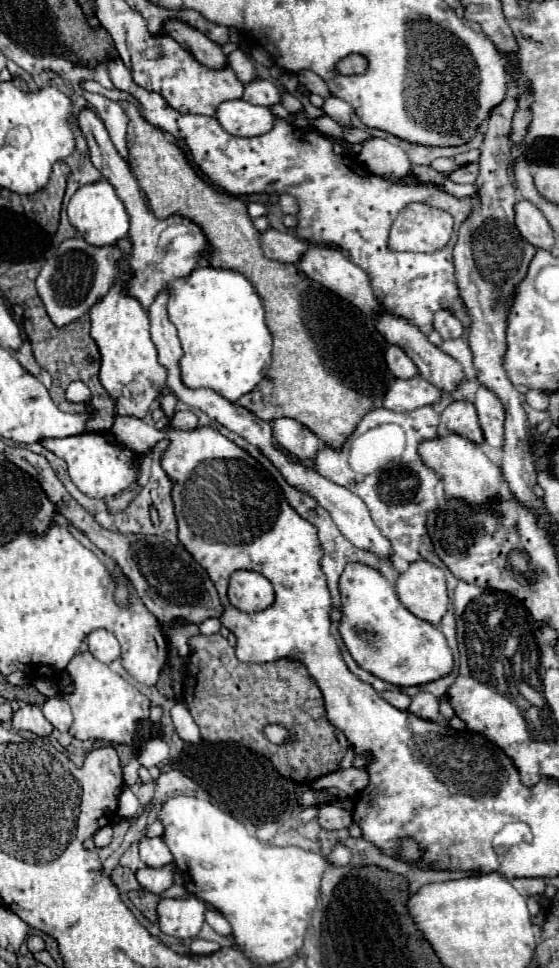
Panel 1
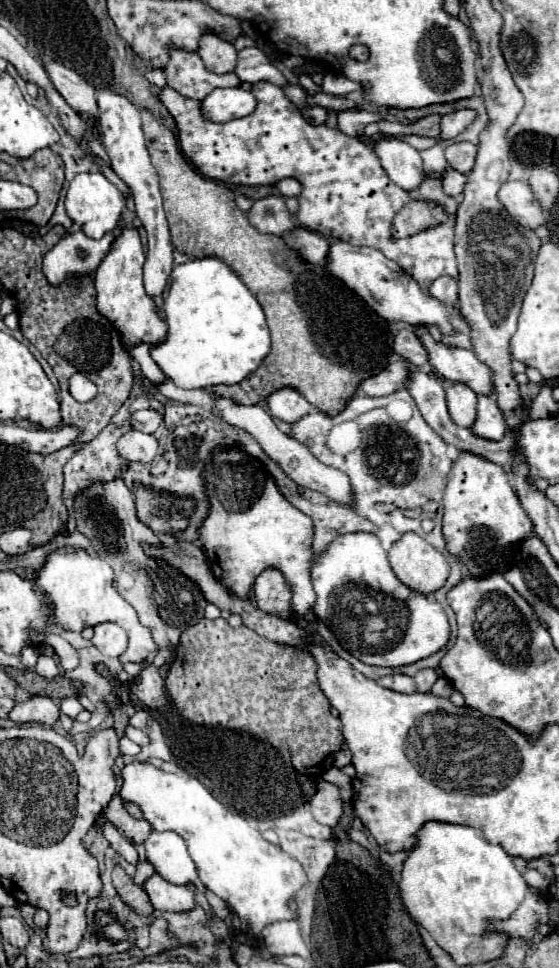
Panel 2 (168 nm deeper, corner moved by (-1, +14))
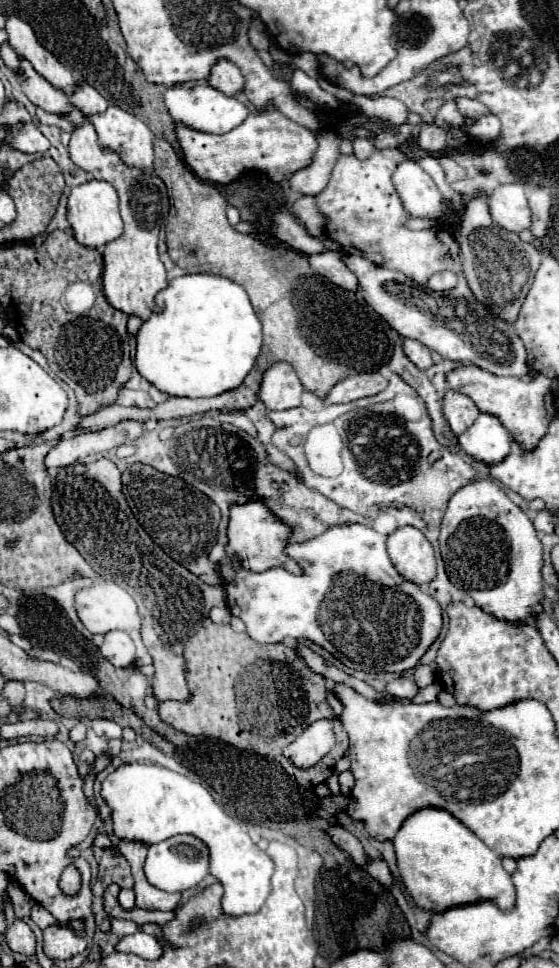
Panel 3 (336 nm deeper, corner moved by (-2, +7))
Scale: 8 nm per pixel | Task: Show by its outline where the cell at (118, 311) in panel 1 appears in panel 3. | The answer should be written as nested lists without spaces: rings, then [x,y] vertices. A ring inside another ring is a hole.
[[[19,57],[19,59],[21,59],[19,69],[17,69],[21,75],[19,85],[21,85],[21,91],[29,97],[29,101],[33,105],[45,109],[47,113],[61,115],[63,119],[67,119],[75,125],[75,129],[71,131],[71,141],[69,141],[71,161],[77,167],[91,173],[95,179],[111,183],[119,193],[119,205],[121,205],[121,217],[125,223],[125,231],[121,237],[117,237],[105,245],[105,251],[103,251],[103,293],[105,293],[105,299],[111,307],[119,309],[127,315],[135,315],[141,321],[147,321],[153,313],[161,311],[155,303],[155,295],[167,287],[165,267],[163,267],[159,253],[157,253],[159,227],[163,223],[165,211],[169,209],[167,189],[159,177],[155,177],[155,175],[143,177],[143,173],[139,173],[139,169],[127,169],[127,165],[123,165],[123,161],[119,161],[119,157],[115,157],[115,153],[105,153],[97,145],[97,135],[95,135],[95,129],[93,129],[89,117],[81,109],[77,109],[63,91],[55,89],[45,77],[41,77],[25,57]]]

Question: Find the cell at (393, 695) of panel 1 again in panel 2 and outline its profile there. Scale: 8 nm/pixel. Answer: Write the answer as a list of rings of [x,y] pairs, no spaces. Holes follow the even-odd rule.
[[[392,674],[392,676],[384,676],[378,680],[380,686],[384,688],[390,688],[390,690],[396,690],[396,692],[404,692],[404,694],[412,694],[416,692],[416,686],[414,686],[414,680],[406,674]]]

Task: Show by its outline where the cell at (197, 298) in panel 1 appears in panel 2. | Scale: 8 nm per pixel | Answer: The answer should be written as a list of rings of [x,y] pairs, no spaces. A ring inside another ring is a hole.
[[[198,258],[174,266],[164,290],[162,310],[168,324],[168,334],[164,342],[150,346],[150,356],[164,372],[164,376],[170,378],[178,388],[238,384],[250,372],[254,372],[270,352],[270,330],[262,306],[258,304],[256,296],[244,286],[238,274],[220,258]]]

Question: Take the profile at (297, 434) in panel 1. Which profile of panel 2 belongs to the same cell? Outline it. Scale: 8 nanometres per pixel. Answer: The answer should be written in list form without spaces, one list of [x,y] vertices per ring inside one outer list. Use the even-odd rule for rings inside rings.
[[[290,386],[272,392],[266,398],[266,404],[272,416],[278,416],[288,424],[310,412],[310,402],[296,388],[290,388]]]

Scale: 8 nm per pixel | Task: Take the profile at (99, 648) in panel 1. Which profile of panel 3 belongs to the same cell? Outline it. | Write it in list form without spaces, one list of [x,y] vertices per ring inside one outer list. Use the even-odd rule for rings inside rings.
[[[109,631],[99,651],[115,667],[131,667],[135,661],[135,643],[123,631]]]

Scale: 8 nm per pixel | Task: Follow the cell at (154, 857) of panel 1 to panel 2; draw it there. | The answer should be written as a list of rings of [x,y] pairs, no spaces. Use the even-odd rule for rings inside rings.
[[[152,832],[144,842],[144,846],[146,846],[146,860],[154,866],[154,870],[170,884],[176,886],[192,884],[196,902],[206,910],[206,914],[212,914],[208,900],[204,898],[206,888],[198,878],[198,870],[188,854],[184,838],[174,832]]]

